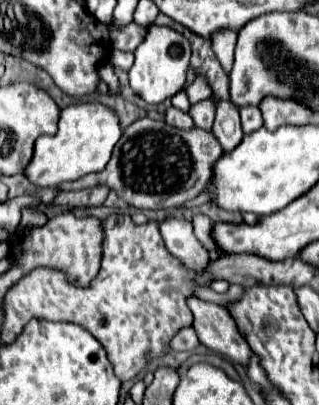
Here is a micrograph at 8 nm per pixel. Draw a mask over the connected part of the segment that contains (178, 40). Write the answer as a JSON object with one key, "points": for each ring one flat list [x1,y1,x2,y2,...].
{"points":[[150,25,146,39,136,49,136,61,130,73,130,87,136,95,140,95,146,103,162,103,172,99,178,91,182,91,186,83,186,71,190,65,190,43,184,35,170,27]]}

